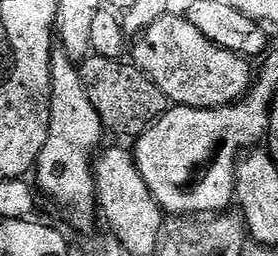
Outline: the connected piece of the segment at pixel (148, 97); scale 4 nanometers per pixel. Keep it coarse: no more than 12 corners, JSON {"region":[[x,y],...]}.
{"region":[[91,54],[82,84],[107,132],[137,137],[168,110],[133,62]]}

